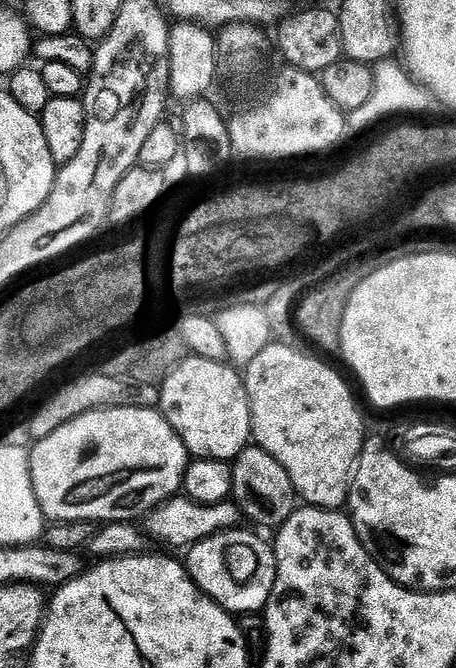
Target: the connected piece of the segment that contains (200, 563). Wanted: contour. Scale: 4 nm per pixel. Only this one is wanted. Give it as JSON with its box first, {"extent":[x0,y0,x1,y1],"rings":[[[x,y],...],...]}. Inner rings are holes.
{"extent":[186,530,276,614],"rings":[[[225,530],[192,545],[186,552],[186,567],[197,588],[220,607],[233,614],[260,614],[274,590],[276,553],[269,541],[240,531]]]}

